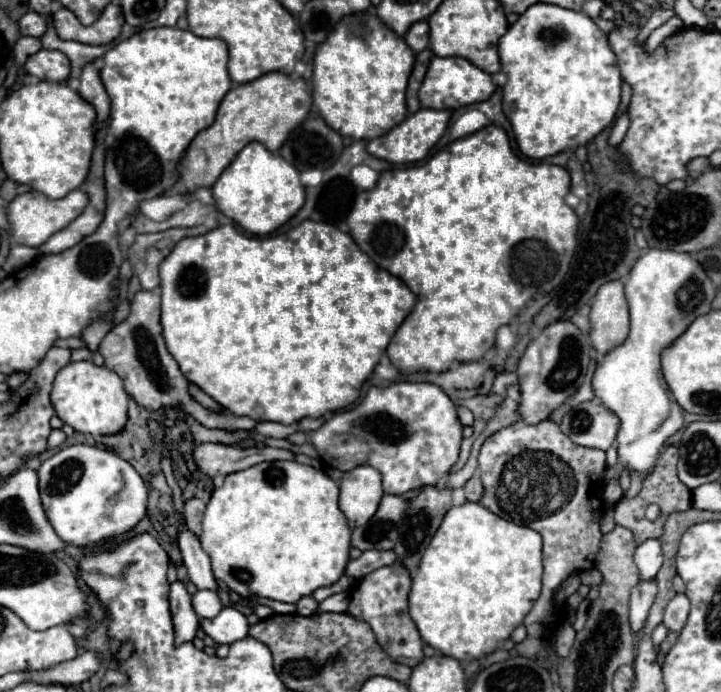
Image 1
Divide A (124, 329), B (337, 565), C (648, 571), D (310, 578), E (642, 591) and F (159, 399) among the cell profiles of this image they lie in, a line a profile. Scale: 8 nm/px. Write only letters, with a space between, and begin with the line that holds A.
A F
B D
C
E

